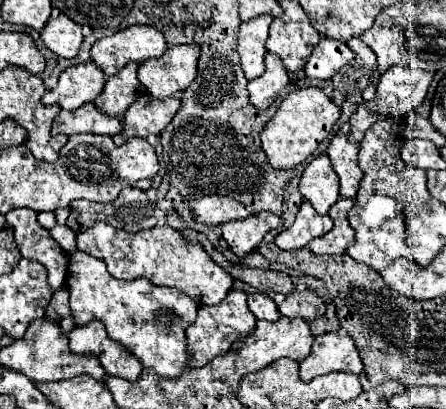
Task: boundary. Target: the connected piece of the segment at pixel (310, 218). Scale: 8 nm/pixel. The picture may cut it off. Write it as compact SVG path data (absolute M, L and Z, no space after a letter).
M303 200L295 224L291 228L287 228L285 232L277 234L275 244L283 250L297 250L297 248L305 248L313 238L323 236L325 232L329 232L333 228L333 222L329 216L319 216L315 212L315 208L311 206L311 202Z

